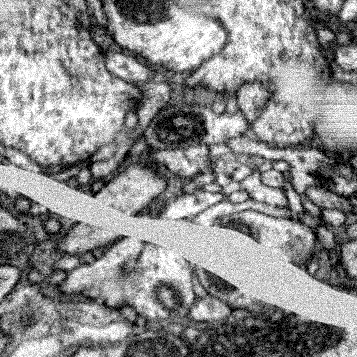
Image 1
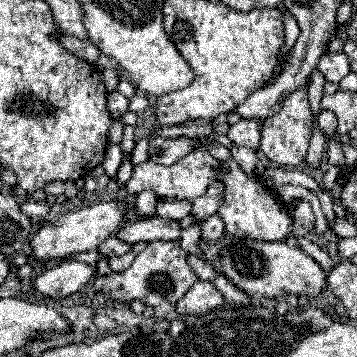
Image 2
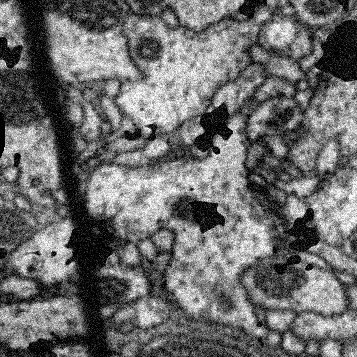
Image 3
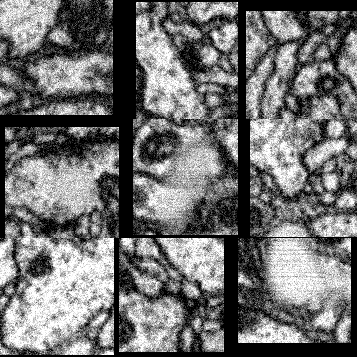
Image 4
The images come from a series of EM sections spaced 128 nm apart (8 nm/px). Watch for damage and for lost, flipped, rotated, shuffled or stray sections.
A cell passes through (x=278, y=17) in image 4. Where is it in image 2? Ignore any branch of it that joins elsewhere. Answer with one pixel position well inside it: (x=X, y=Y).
(x=335, y=66)

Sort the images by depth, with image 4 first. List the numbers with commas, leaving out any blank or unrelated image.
4, 3, 2, 1

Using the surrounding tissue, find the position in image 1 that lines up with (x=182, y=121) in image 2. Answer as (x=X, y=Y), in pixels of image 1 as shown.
(x=191, y=101)

